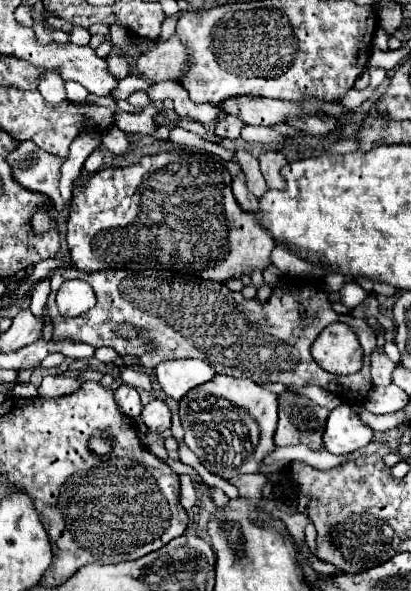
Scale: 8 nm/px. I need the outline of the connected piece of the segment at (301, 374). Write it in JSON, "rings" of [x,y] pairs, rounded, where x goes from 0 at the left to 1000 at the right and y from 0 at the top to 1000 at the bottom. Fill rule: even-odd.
{"rings":[[[158,452],[158,455],[134,455],[129,469],[124,469],[124,499],[114,509],[114,523],[124,533],[124,547],[129,547],[129,577],[192,577],[192,580],[212,580],[221,587],[275,587],[290,601],[333,601],[338,614],[348,621],[377,621],[392,611],[406,607],[445,607],[445,604],[470,604],[470,607],[489,607],[504,611],[528,631],[543,635],[562,635],[562,638],[606,638],[620,648],[650,648],[650,645],[684,645],[693,651],[776,651],[805,665],[815,665],[825,675],[849,679],[849,682],[869,682],[883,679],[893,672],[893,665],[903,662],[903,635],[898,635],[898,601],[912,591],[912,577],[917,567],[912,560],[888,547],[888,540],[864,540],[854,533],[822,533],[808,521],[798,508],[798,496],[779,487],[776,496],[762,492],[766,509],[757,509],[757,526],[747,530],[747,536],[732,540],[723,516],[737,509],[732,503],[732,489],[713,482],[708,496],[684,496],[679,486],[664,492],[664,499],[655,503],[655,509],[645,516],[630,516],[620,506],[596,506],[586,496],[557,492],[552,482],[543,479],[518,479],[518,475],[499,475],[484,469],[465,469],[465,465],[421,465],[411,459],[387,462],[387,459],[304,459],[304,455],[260,455],[260,459],[236,459],[236,462],[197,462],[182,452]],[[168,472],[197,472],[212,475],[231,499],[236,499],[236,516],[187,536],[153,536],[139,526],[134,516],[134,496],[139,489],[168,475]],[[815,543],[835,543],[844,547],[864,563],[869,574],[883,587],[888,597],[888,611],[883,611],[883,624],[864,635],[805,635],[800,628],[781,624],[762,604],[757,604],[757,580],[771,574],[771,567],[805,547]],[[290,547],[324,547],[333,553],[353,557],[353,570],[324,574],[324,577],[304,577],[290,574],[280,567],[280,553]]]}

